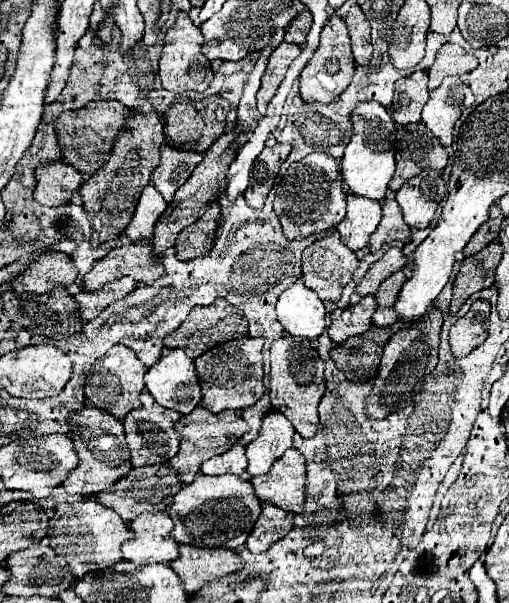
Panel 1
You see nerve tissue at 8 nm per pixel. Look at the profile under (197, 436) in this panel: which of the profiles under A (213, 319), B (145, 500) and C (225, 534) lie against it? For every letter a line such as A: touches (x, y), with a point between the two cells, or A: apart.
A: apart
B: touches (176, 472)
C: touches (192, 479)

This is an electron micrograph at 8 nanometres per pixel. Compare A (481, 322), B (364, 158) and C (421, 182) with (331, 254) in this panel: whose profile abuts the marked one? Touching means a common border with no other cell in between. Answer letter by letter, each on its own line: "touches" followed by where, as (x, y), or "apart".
A: apart
B: apart
C: apart

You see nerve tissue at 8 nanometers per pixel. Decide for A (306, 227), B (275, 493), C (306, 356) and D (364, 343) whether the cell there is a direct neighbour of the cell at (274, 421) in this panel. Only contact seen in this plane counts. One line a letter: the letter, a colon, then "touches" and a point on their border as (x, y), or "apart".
A: apart
B: touches (271, 465)
C: touches (285, 417)
D: apart

